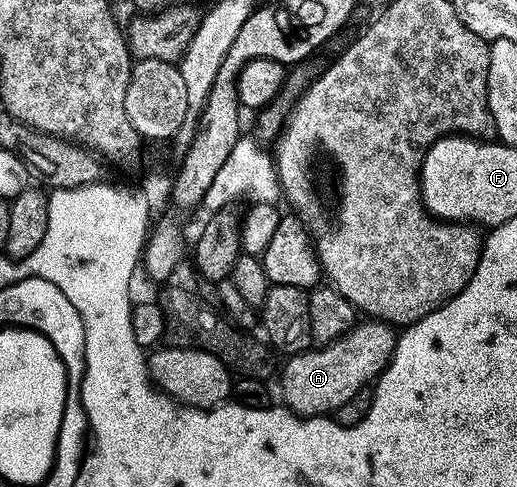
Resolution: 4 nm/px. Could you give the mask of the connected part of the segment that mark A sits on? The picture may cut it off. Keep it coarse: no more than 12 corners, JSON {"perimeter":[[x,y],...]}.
{"perimeter":[[361,320],[286,357],[282,403],[332,415],[381,377],[398,331]]}

